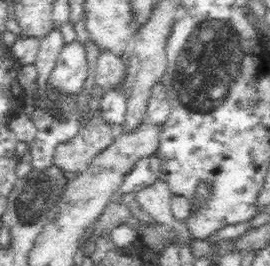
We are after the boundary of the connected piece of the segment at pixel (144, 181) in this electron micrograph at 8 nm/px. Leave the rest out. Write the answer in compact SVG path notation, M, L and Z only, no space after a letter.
M155 151L153 155L147 155L147 157L137 160L131 171L125 175L119 189L115 191L114 198L119 197L121 193L135 193L136 195L147 185L151 185L155 179L160 177L160 165L158 151Z

